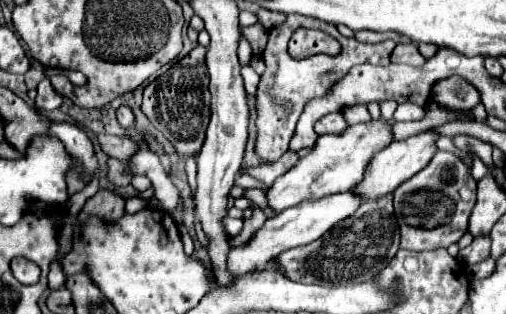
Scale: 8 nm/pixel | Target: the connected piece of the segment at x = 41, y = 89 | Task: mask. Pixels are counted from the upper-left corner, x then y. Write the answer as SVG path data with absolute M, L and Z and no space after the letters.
M45 78L39 86L37 86L37 98L35 98L35 106L39 110L57 110L61 106L63 98L59 92L55 92L55 88L51 86L51 80Z

